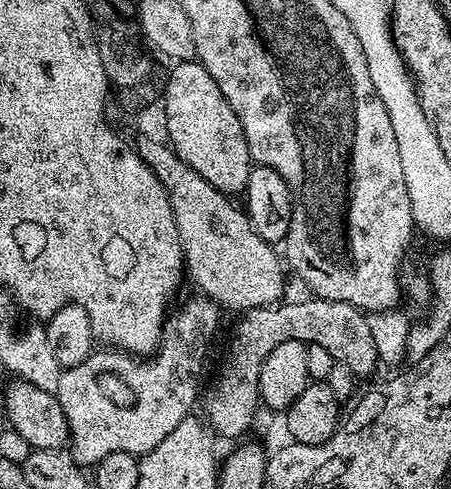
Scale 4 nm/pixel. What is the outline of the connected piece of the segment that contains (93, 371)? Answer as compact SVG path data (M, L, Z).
M195 295L180 310L173 312L171 316L164 322L164 336L160 339L160 348L155 355L140 356L131 353L125 353L115 347L100 347L91 352L84 362L78 363L77 366L61 368L61 378L58 379L58 387L55 391L58 403L62 403L62 407L66 411L66 419L68 420L68 435L70 438L70 452L73 460L81 467L95 467L100 460L114 452L130 452L135 455L143 455L154 451L154 447L158 447L158 443L162 443L162 439L166 439L166 435L170 435L170 431L174 431L174 427L178 427L178 423L182 423L182 419L186 419L193 412L192 404L197 404L198 394L201 392L200 376L204 373L204 360L208 357L208 337L212 337L216 333L216 328L220 325L220 315L222 309L219 305L205 295Z

